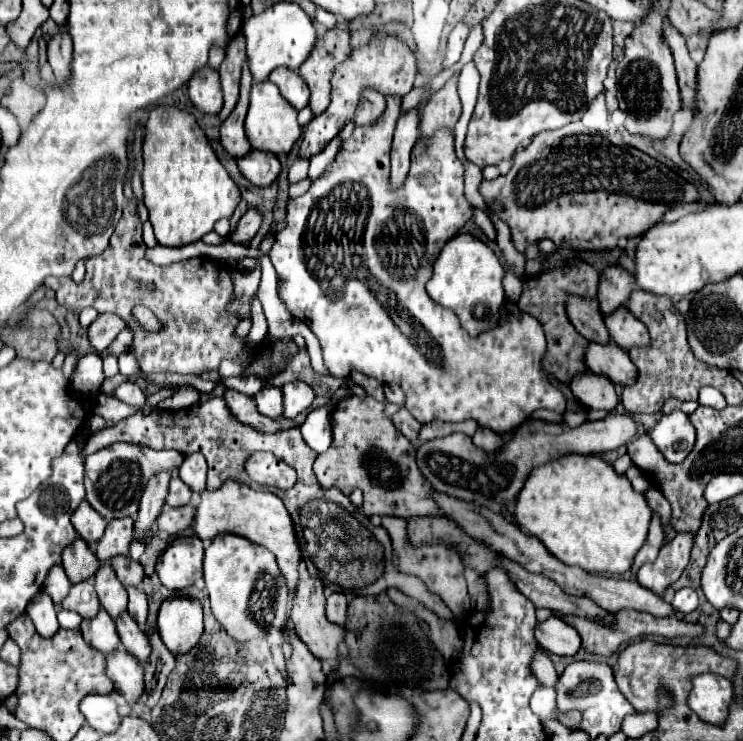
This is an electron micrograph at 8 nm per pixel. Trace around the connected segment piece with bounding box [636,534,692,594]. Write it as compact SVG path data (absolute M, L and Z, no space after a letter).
M678 534L672 542L664 544L656 562L640 566L636 578L648 590L656 590L656 594L664 594L664 590L674 584L682 570L690 560L692 548L692 534Z

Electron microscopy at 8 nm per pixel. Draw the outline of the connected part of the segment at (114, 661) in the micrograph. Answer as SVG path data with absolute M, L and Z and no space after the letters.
M124 648L106 654L106 676L114 682L114 690L124 696L128 704L134 704L144 692L144 668Z

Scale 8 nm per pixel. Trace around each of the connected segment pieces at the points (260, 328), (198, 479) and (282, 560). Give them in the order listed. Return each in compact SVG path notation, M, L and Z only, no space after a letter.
M258 294L252 298L252 330L248 336L254 342L262 342L266 338L266 316L264 316L262 304L258 300Z
M188 454L178 470L182 482L188 484L190 490L202 492L206 488L206 460L202 454Z
M226 480L218 490L204 490L200 494L200 504L196 506L192 528L200 540L212 540L218 534L230 532L230 534L244 536L250 542L270 550L276 556L278 568L282 570L282 576L288 582L288 594L290 596L296 594L298 562L302 560L302 556L300 556L300 546L294 534L290 514L284 502L276 494L254 490L248 484L242 484L236 480Z

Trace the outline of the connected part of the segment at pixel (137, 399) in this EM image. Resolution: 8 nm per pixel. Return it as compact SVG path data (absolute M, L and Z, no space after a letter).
M132 380L122 382L122 384L116 386L110 394L112 394L114 398L126 402L126 404L132 404L132 406L144 406L144 400L146 400L142 388L140 388L136 382L132 382Z

